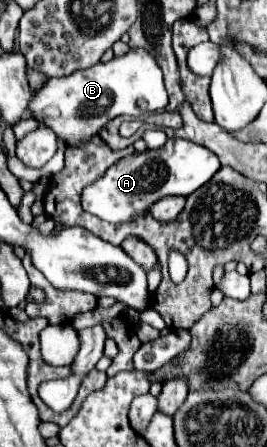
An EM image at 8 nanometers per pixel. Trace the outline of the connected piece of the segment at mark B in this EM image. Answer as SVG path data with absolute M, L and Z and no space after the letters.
M129 49L125 55L113 57L107 63L95 63L87 69L79 69L63 79L47 79L43 89L33 97L33 117L45 127L53 129L67 145L87 141L97 135L107 121L119 115L141 117L167 107L167 91L163 87L163 75L155 57L143 49Z

